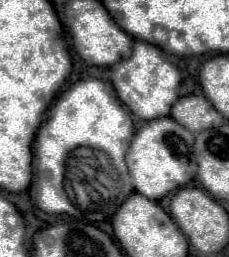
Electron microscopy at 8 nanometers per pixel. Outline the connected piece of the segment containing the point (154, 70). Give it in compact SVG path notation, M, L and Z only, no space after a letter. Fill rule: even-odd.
M135 40L131 58L117 62L111 68L111 83L119 100L131 114L135 114L143 120L151 120L151 118L169 116L169 110L179 96L181 74L179 74L177 66L173 66L171 62L167 62L163 58L163 54L157 46Z

